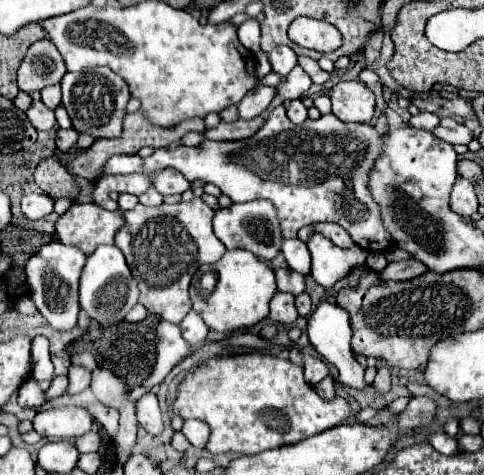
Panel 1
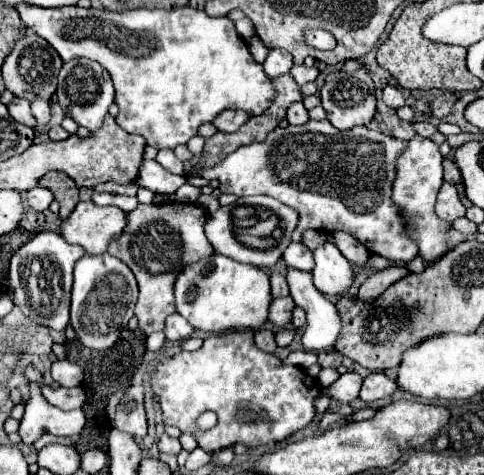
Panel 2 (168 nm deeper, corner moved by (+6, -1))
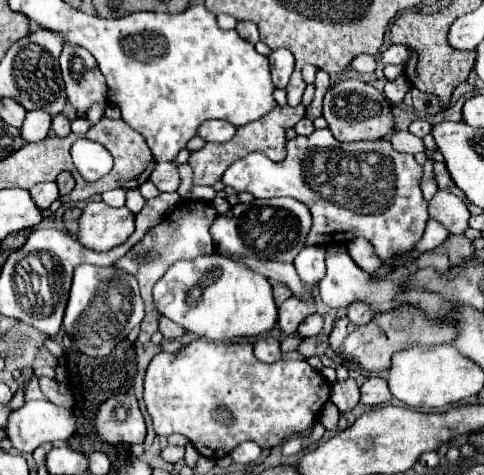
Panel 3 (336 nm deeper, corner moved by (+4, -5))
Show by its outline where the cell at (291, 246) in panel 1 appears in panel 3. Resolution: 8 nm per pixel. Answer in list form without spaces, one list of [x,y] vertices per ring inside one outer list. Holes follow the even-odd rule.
[[[304,246],[298,256],[294,258],[294,266],[298,270],[298,276],[308,282],[308,284],[316,284],[324,278],[326,274],[326,266],[324,266],[324,254],[326,248],[324,246]]]

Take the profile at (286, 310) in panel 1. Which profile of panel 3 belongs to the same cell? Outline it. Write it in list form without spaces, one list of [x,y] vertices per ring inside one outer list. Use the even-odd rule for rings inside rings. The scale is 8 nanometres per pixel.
[[[288,298],[280,308],[278,308],[278,326],[284,334],[294,334],[298,324],[316,312],[314,302],[302,302],[298,298]]]

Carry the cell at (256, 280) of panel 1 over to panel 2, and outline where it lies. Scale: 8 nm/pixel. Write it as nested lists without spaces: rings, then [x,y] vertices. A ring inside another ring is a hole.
[[[212,254],[186,266],[174,282],[176,312],[182,314],[194,328],[204,332],[222,334],[226,330],[242,328],[256,330],[268,320],[270,302],[270,280],[264,270],[220,254]]]

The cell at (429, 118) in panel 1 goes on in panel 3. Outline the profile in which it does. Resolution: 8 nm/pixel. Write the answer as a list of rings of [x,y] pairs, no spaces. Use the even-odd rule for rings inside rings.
[[[404,74],[398,76],[394,82],[386,82],[384,86],[384,96],[392,102],[392,104],[402,104],[404,102],[404,94],[410,90],[410,84],[404,80]]]

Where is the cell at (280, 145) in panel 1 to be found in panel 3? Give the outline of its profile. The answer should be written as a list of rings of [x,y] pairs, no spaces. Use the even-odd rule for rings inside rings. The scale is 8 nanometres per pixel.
[[[328,128],[314,130],[310,136],[296,136],[286,142],[286,158],[282,162],[272,162],[262,152],[250,152],[248,156],[234,162],[222,176],[222,182],[236,192],[250,192],[254,198],[274,198],[290,196],[300,200],[310,208],[312,228],[306,238],[308,246],[344,246],[356,236],[366,238],[382,262],[394,256],[410,252],[422,238],[424,226],[428,222],[428,202],[424,208],[424,198],[418,186],[422,176],[422,166],[412,154],[394,150],[388,140],[374,142],[340,142],[332,136]]]

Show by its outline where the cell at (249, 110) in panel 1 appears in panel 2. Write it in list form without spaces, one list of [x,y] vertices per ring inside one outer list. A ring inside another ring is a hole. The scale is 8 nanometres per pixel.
[[[226,110],[226,112],[220,112],[212,124],[216,126],[218,132],[234,132],[238,130],[244,122],[248,120],[248,114],[244,114],[242,110]]]

